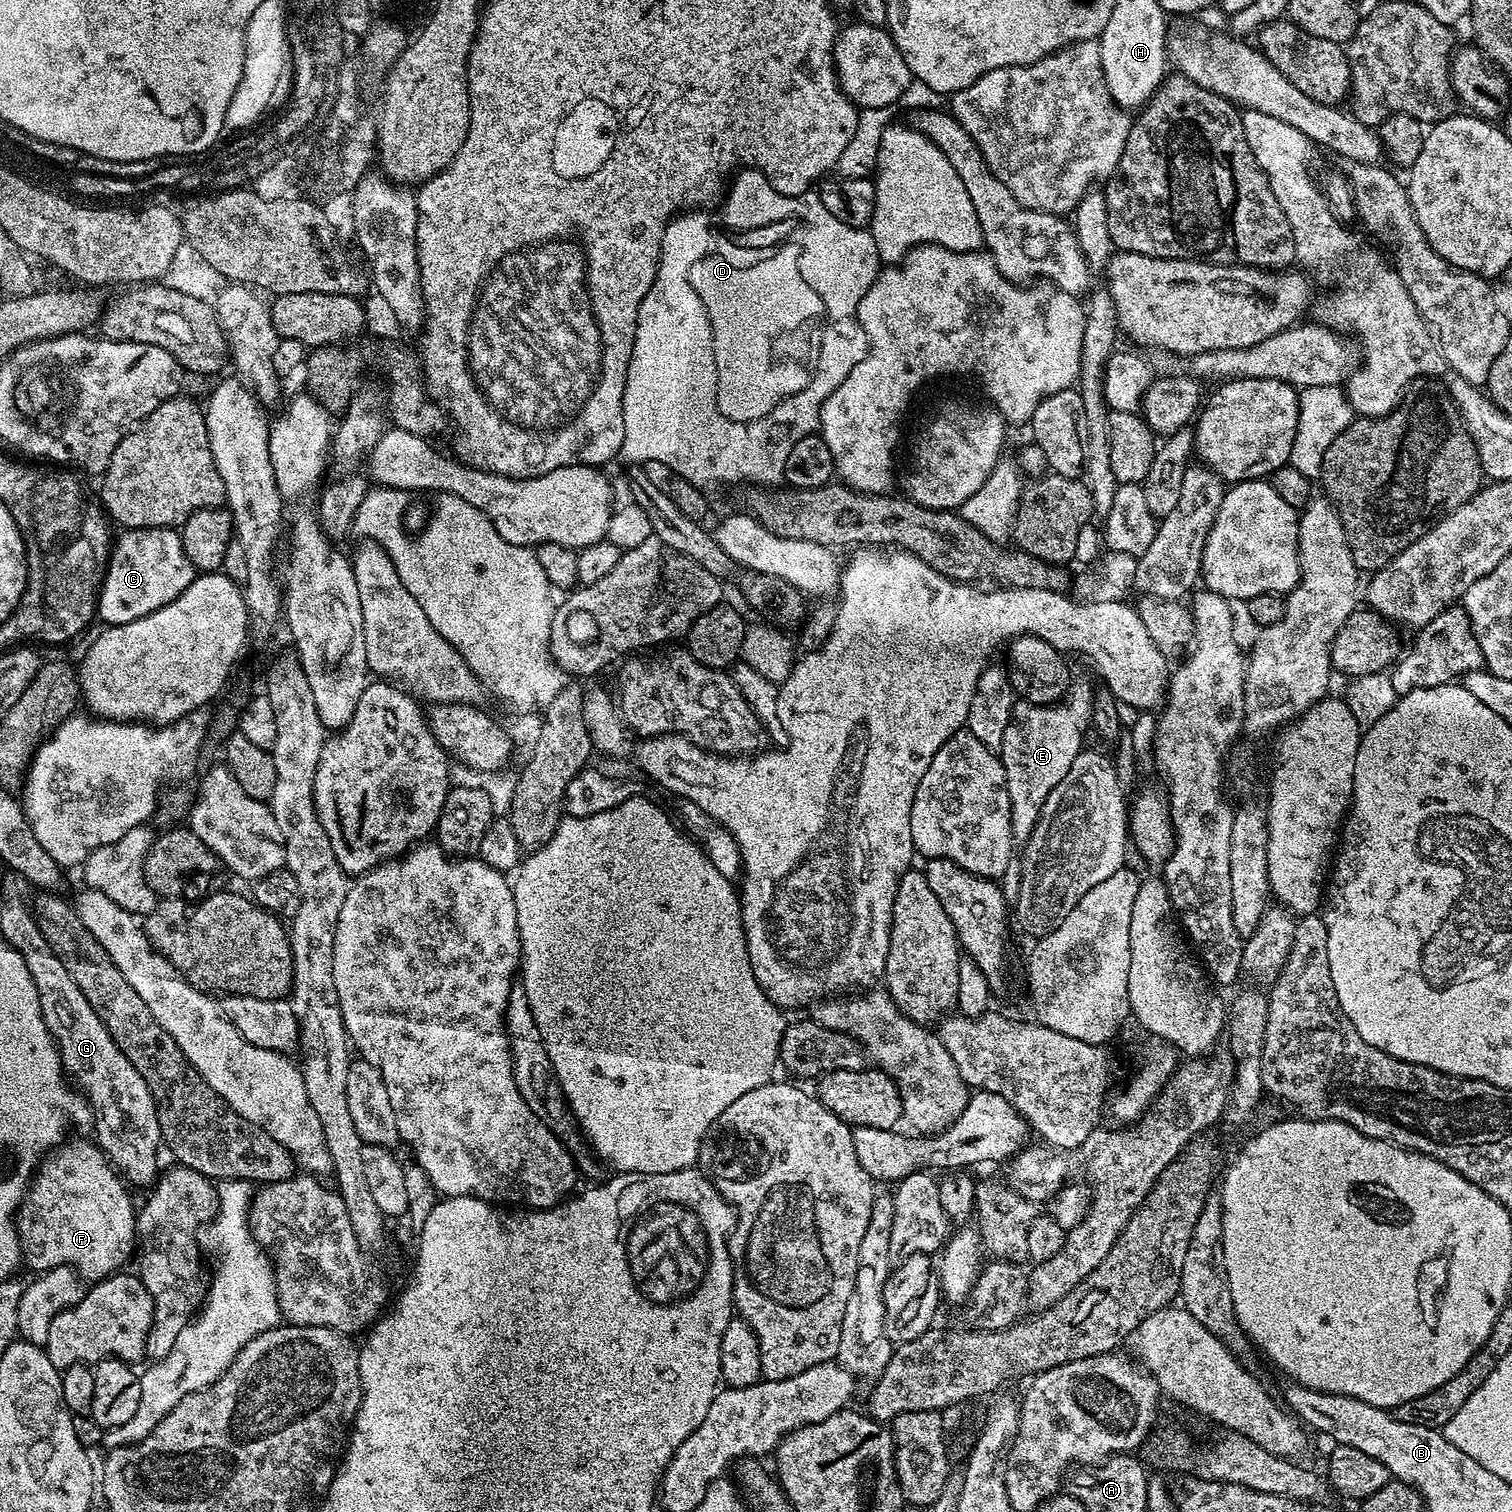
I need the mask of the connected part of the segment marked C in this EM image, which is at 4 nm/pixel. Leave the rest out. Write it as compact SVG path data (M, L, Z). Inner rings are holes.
M130 528L119 534L121 536L116 536L111 545L103 581L98 589L98 616L108 626L134 622L138 618L149 616L151 612L157 612L159 608L178 598L178 594L190 587L198 575L195 565L183 549L181 533L176 528Z

